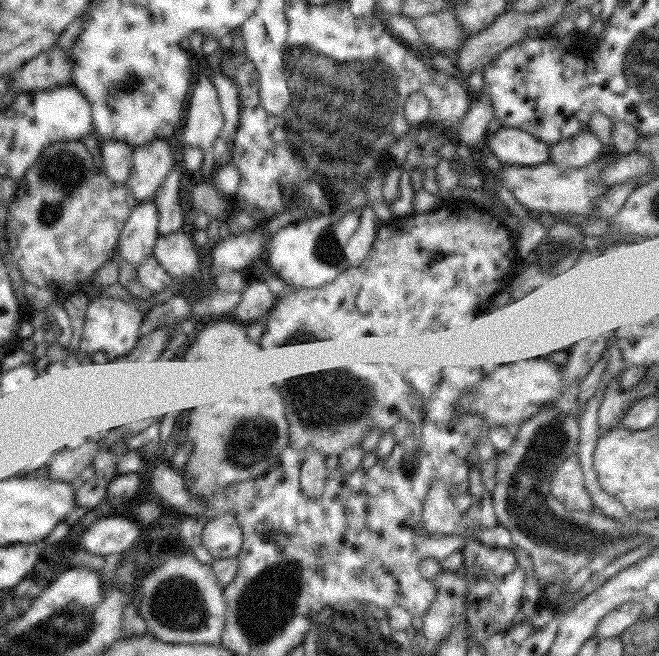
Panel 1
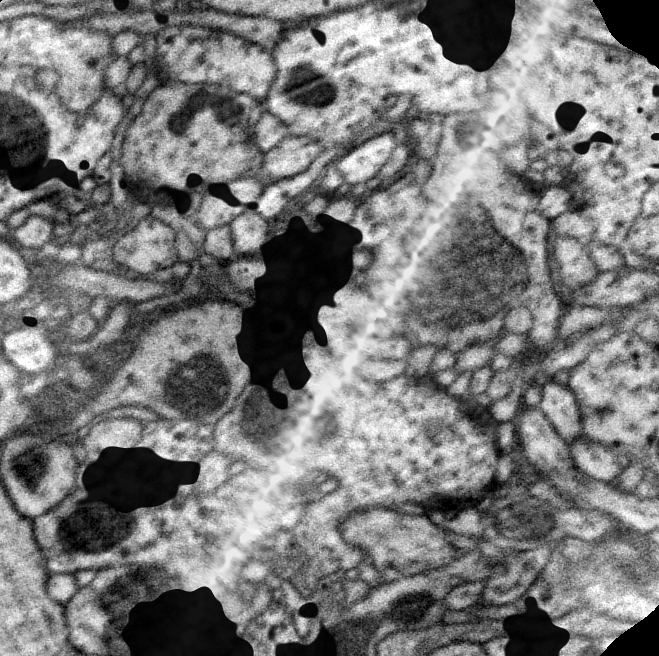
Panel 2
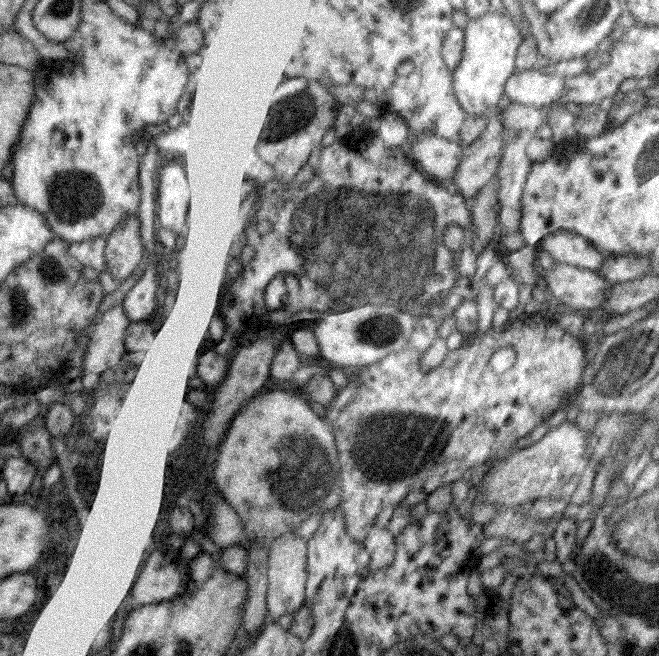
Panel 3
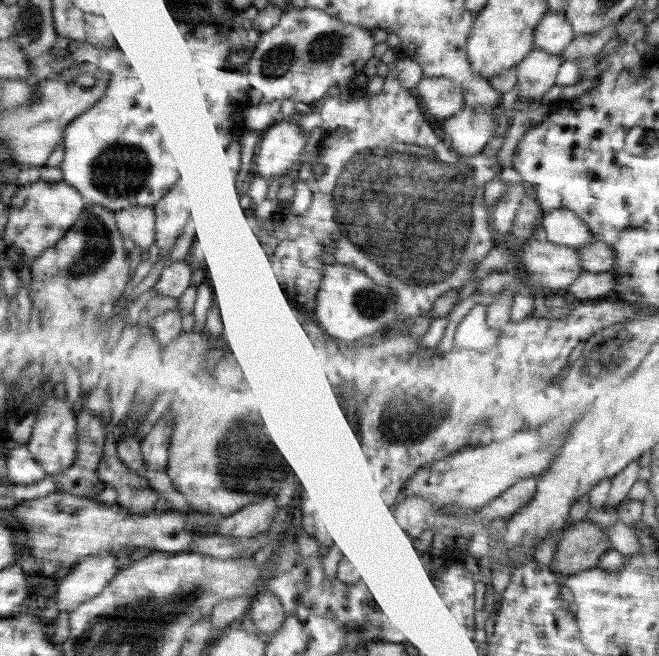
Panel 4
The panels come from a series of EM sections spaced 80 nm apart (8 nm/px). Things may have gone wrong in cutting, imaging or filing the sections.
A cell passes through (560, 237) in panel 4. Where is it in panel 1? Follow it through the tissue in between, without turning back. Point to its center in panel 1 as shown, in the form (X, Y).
(512, 147)

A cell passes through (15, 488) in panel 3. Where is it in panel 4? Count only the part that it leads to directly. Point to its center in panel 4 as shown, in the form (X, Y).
(22, 468)

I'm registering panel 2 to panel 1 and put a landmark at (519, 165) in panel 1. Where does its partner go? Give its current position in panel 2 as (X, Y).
(554, 431)

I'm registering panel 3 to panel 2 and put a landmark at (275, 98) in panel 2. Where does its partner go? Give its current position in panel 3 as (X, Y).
(69, 228)

